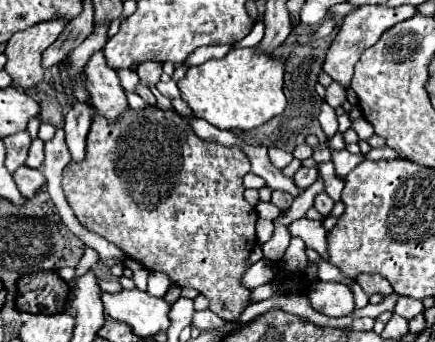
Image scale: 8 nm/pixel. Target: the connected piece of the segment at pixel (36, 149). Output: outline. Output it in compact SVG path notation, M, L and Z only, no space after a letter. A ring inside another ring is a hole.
M35 139L31 143L31 149L29 149L29 157L27 157L27 167L31 169L39 169L43 163L43 141L41 139Z

